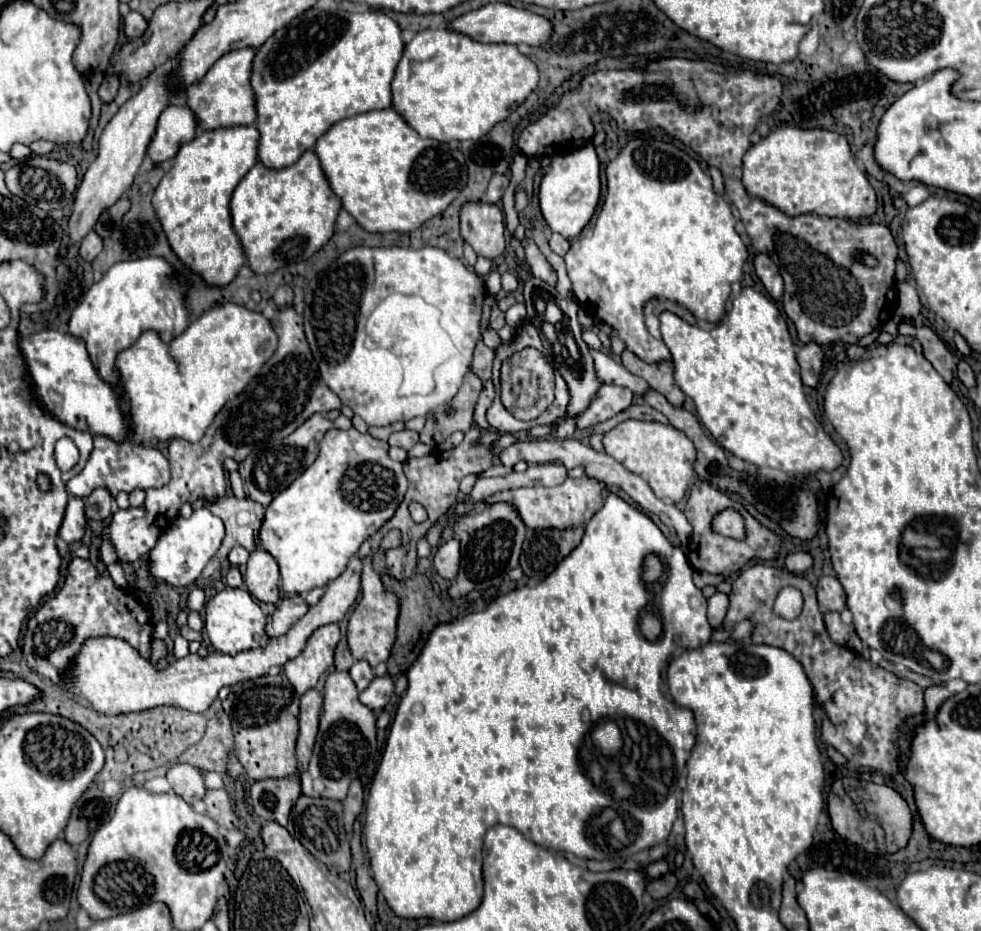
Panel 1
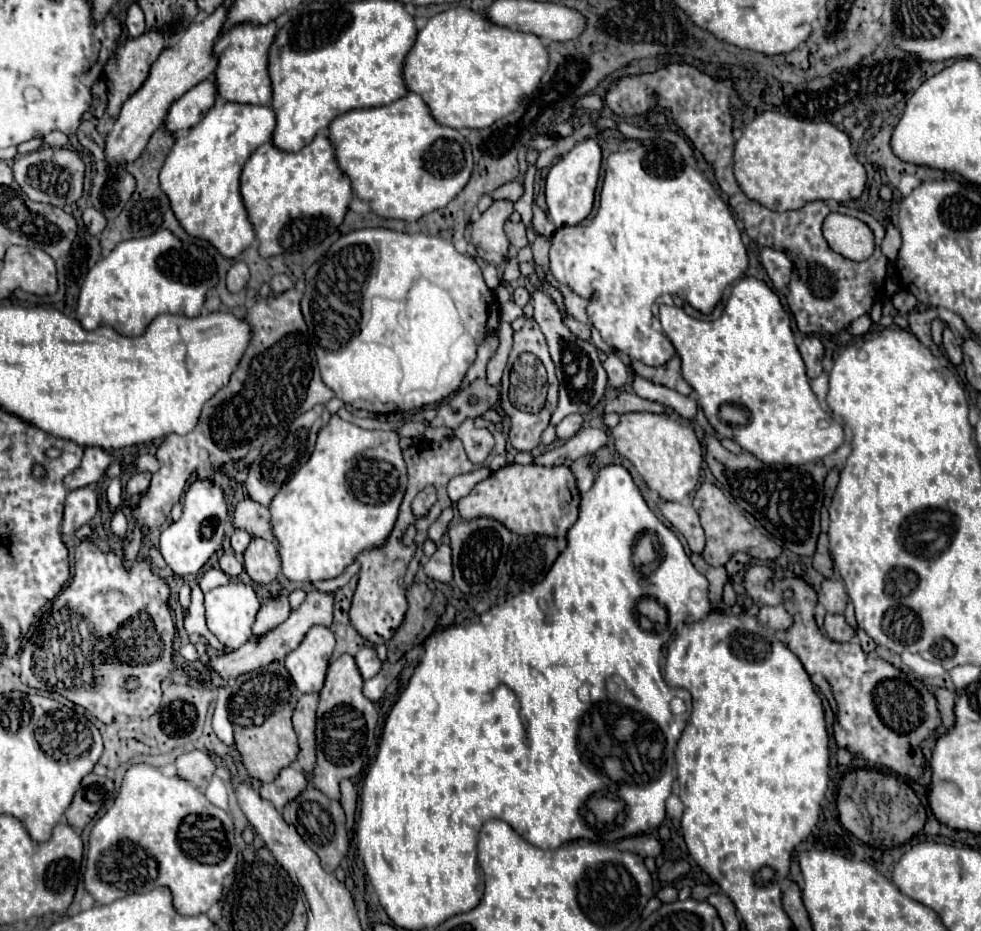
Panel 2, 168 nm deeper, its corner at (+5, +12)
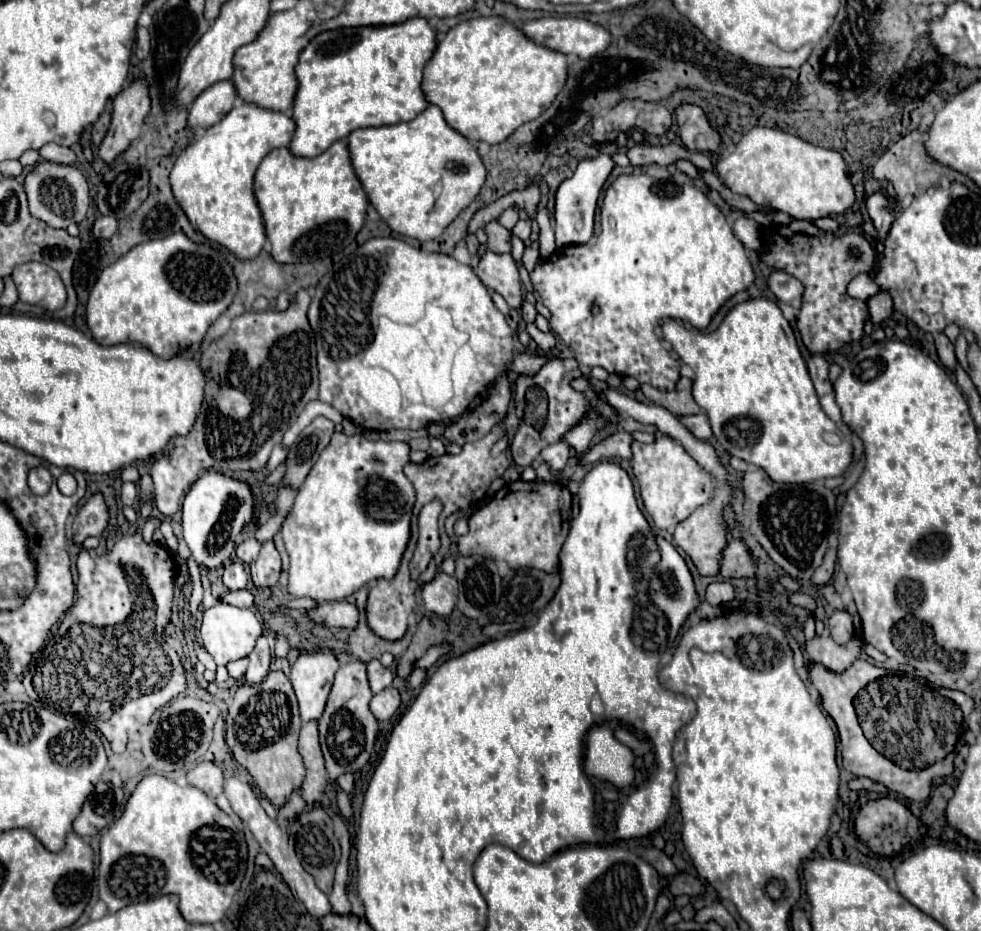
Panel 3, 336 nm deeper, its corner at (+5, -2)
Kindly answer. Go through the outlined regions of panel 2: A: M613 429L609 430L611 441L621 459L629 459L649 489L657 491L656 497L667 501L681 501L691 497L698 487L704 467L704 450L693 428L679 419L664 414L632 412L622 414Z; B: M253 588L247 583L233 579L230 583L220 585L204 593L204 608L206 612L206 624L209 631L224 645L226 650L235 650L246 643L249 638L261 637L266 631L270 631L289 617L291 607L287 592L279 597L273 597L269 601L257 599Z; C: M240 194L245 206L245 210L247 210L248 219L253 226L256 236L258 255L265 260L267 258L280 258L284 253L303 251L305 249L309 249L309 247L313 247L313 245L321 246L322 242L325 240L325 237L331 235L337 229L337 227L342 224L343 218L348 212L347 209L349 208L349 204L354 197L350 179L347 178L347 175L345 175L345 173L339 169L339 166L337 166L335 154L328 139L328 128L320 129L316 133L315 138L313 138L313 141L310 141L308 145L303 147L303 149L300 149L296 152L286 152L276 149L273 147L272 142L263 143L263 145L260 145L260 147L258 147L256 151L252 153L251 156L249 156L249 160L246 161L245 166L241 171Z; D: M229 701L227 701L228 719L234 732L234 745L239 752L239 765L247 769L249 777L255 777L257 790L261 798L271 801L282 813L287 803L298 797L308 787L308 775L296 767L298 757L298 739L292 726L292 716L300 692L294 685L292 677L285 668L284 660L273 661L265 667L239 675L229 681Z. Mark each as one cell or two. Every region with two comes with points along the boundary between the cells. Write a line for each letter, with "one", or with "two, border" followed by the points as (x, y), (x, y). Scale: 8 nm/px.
A: one
B: two, border (261, 600), (260, 607), (251, 626), (252, 637)
C: one
D: two, border (294, 765), (285, 766), (272, 780), (260, 781), (258, 783)

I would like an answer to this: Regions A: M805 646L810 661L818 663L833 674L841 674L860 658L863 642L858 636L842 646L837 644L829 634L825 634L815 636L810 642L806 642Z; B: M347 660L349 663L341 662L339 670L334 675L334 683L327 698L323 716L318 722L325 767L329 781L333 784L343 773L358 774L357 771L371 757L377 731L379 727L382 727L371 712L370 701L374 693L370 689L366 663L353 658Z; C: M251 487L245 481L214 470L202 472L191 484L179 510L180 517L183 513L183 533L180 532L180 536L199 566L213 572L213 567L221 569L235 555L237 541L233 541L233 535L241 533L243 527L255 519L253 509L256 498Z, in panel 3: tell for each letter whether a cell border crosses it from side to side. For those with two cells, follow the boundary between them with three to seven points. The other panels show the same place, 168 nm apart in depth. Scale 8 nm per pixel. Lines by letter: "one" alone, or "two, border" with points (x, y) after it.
A: one
B: one
C: one

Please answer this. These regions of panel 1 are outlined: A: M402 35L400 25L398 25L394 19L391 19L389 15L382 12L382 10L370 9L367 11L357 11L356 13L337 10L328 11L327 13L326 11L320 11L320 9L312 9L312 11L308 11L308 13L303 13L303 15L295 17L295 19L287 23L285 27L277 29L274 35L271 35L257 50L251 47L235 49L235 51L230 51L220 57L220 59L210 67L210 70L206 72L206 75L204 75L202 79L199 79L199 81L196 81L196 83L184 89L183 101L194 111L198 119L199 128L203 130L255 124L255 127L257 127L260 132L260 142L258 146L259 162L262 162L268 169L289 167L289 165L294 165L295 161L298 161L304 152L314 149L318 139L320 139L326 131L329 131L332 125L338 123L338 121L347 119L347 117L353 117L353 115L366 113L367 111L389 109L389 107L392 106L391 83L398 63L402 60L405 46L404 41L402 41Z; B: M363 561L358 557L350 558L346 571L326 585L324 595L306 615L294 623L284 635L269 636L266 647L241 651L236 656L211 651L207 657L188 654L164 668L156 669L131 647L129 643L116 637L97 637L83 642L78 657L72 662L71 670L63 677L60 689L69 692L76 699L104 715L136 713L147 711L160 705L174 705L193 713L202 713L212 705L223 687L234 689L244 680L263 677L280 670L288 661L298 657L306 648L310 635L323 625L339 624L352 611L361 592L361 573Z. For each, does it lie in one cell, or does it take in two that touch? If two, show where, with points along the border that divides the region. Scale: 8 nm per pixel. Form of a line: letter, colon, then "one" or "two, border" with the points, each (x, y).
A: two, border (257, 50), (250, 66), (250, 87), (253, 90), (257, 115), (255, 123)
B: one

